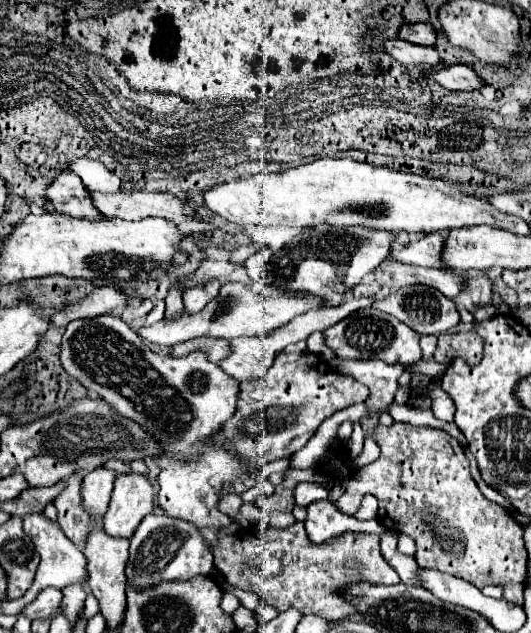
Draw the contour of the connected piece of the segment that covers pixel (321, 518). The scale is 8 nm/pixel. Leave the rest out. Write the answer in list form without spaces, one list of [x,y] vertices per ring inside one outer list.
[[[329,499],[323,501],[313,501],[307,507],[307,519],[305,519],[305,529],[311,541],[315,543],[323,543],[329,537],[341,535],[345,531],[359,531],[362,526],[362,532],[374,533],[380,535],[387,529],[379,523],[378,519],[361,520],[353,515],[341,513],[339,507],[335,503],[331,503]]]

